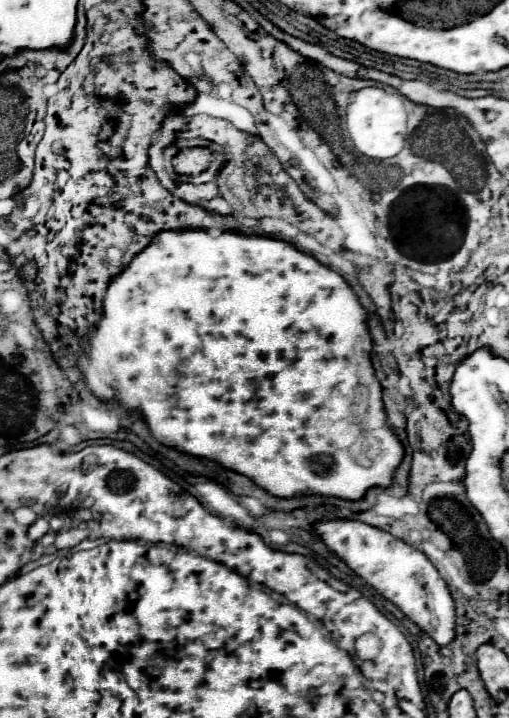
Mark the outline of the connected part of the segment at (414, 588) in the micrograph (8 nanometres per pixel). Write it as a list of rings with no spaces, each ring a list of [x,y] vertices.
[[[329,520],[315,526],[317,536],[331,548],[357,576],[391,600],[427,636],[445,646],[445,632],[455,632],[455,602],[445,580],[427,556],[407,542],[357,520]]]

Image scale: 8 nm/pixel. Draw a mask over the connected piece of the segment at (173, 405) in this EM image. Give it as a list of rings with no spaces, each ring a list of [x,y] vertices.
[[[161,230],[161,232],[157,232],[155,238],[139,254],[135,254],[135,258],[121,270],[121,274],[117,274],[115,278],[109,280],[107,294],[105,294],[103,308],[101,308],[101,320],[93,328],[93,336],[87,336],[87,348],[81,350],[79,360],[77,360],[77,368],[79,368],[79,372],[81,372],[81,376],[83,376],[85,384],[87,384],[87,388],[99,400],[103,400],[103,402],[117,400],[127,412],[139,412],[143,416],[143,420],[147,422],[147,426],[149,426],[151,434],[155,436],[155,440],[159,440],[163,446],[169,446],[169,448],[173,448],[173,450],[177,450],[181,454],[187,454],[187,456],[207,458],[207,460],[223,466],[225,470],[243,474],[249,480],[253,480],[259,488],[263,488],[265,492],[269,492],[271,496],[277,496],[277,498],[333,496],[333,498],[341,498],[341,500],[359,502],[359,500],[363,500],[367,496],[367,492],[373,486],[385,486],[385,488],[389,488],[393,484],[393,480],[395,480],[395,470],[399,468],[399,464],[403,462],[403,456],[405,456],[403,442],[393,432],[393,428],[387,424],[387,414],[385,414],[385,406],[383,406],[383,398],[381,398],[383,396],[383,388],[381,388],[381,384],[379,384],[379,380],[375,376],[375,370],[371,366],[371,338],[367,338],[367,310],[363,310],[359,298],[355,298],[355,292],[343,280],[343,276],[339,276],[331,268],[327,268],[321,262],[317,262],[311,254],[305,254],[305,252],[297,250],[293,244],[289,244],[285,240],[275,240],[271,236],[243,236],[243,234],[233,232],[233,230],[225,230],[219,236],[213,236],[213,232],[209,232],[209,230]]]

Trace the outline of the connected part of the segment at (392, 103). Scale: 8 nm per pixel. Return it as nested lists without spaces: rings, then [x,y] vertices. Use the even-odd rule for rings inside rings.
[[[383,88],[359,90],[355,102],[347,108],[347,130],[355,148],[365,156],[385,160],[399,154],[407,136],[407,112],[403,106],[403,96]]]

